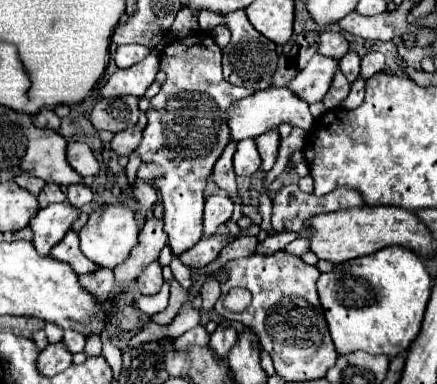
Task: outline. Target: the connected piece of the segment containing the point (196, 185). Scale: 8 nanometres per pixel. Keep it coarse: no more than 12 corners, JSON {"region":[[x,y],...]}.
{"region":[[210,32],[166,46],[142,162],[174,256],[202,238],[204,186],[252,94]]}

